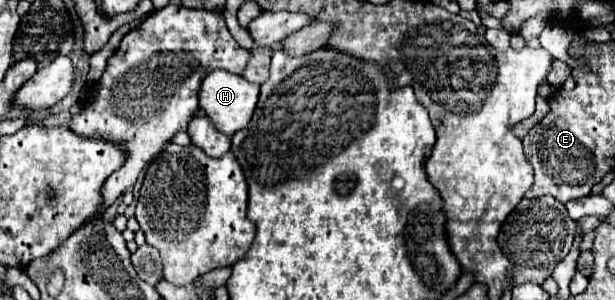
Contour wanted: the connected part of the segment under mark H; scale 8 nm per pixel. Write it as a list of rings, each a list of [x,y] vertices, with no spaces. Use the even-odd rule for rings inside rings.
[[[216,69],[216,71],[208,73],[202,81],[200,107],[206,111],[206,115],[212,119],[212,123],[216,127],[220,127],[222,133],[234,135],[236,131],[240,131],[240,127],[246,127],[248,121],[252,119],[252,113],[258,103],[258,93],[260,93],[260,87],[256,83],[248,83],[242,75],[234,75],[224,69]]]

